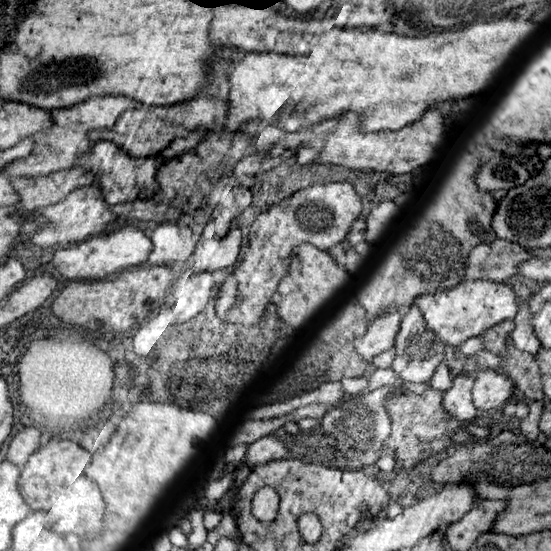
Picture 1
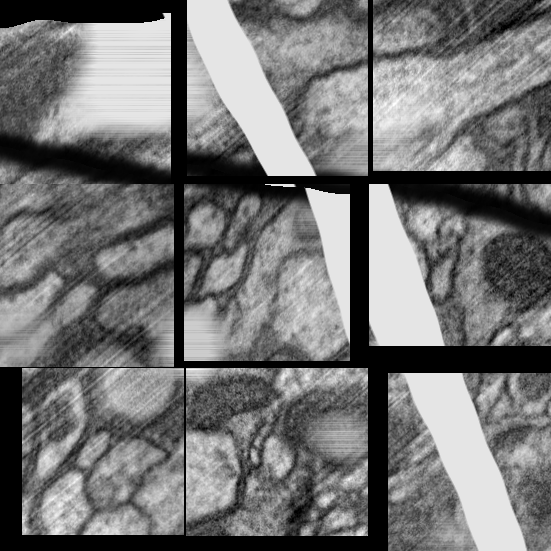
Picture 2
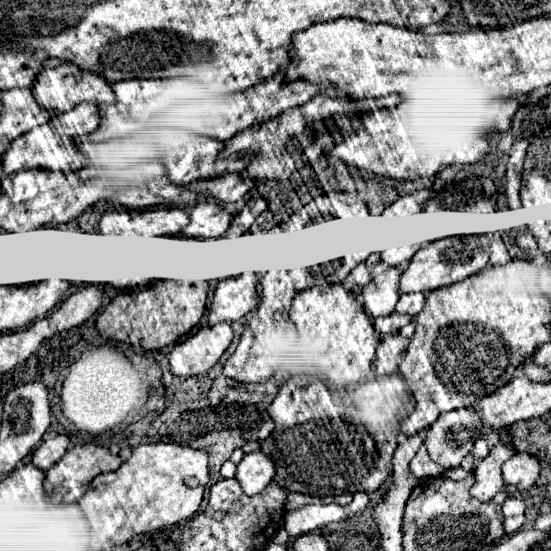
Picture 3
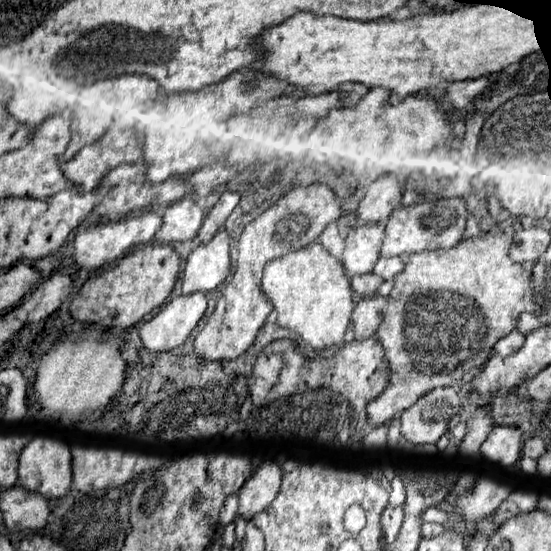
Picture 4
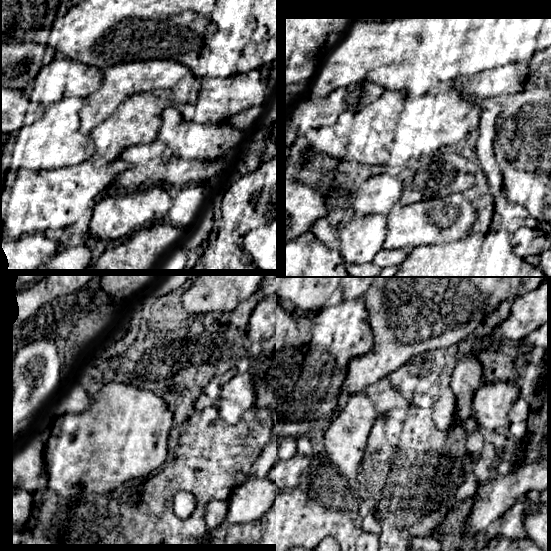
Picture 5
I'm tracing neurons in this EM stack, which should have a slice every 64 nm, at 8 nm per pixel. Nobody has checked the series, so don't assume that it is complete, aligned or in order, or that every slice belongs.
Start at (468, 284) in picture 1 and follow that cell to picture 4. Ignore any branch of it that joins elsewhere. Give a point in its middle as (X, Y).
(541, 347)

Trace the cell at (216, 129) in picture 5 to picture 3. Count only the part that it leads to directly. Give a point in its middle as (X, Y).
(188, 158)

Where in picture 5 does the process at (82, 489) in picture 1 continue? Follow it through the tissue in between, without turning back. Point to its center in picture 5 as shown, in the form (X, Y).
(22, 465)

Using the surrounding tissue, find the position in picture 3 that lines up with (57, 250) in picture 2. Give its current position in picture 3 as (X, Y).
(63, 209)

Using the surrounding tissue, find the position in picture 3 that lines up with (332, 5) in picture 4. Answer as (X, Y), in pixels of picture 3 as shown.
(382, 9)

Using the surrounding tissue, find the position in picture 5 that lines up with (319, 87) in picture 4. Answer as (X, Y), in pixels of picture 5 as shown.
(324, 90)

